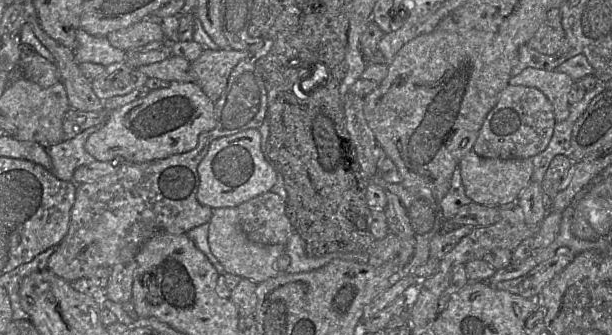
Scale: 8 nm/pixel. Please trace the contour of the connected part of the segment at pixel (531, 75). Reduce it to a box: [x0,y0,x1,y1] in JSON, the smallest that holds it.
[507,68,573,125]

